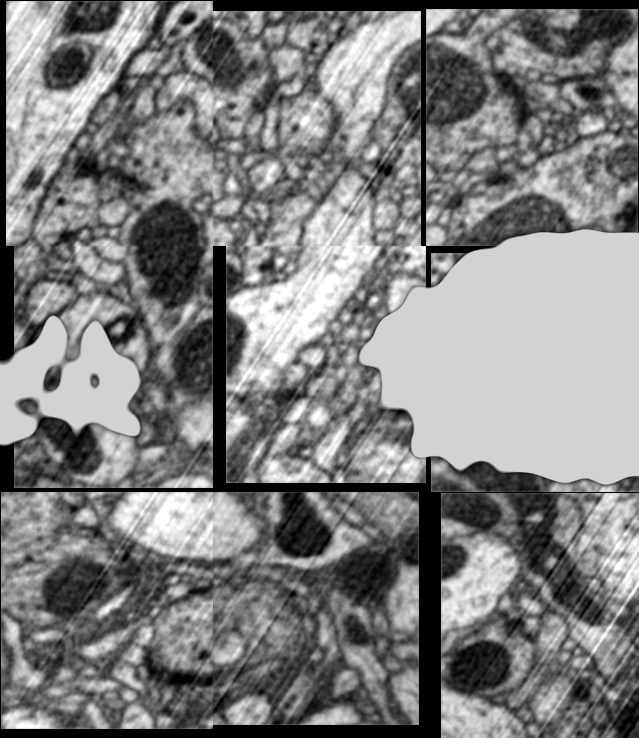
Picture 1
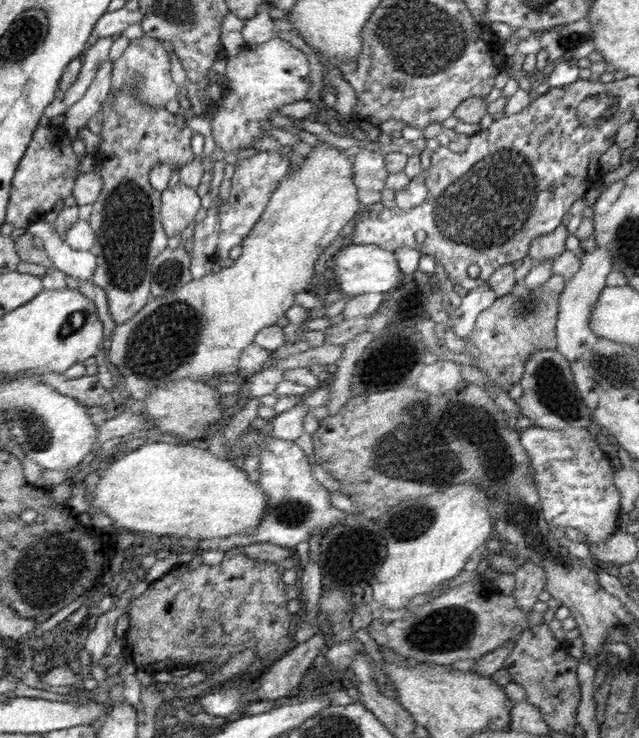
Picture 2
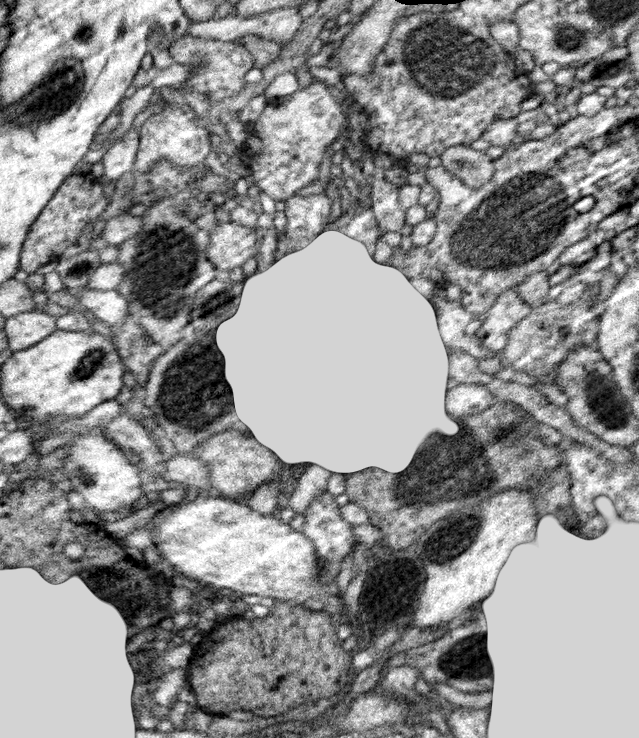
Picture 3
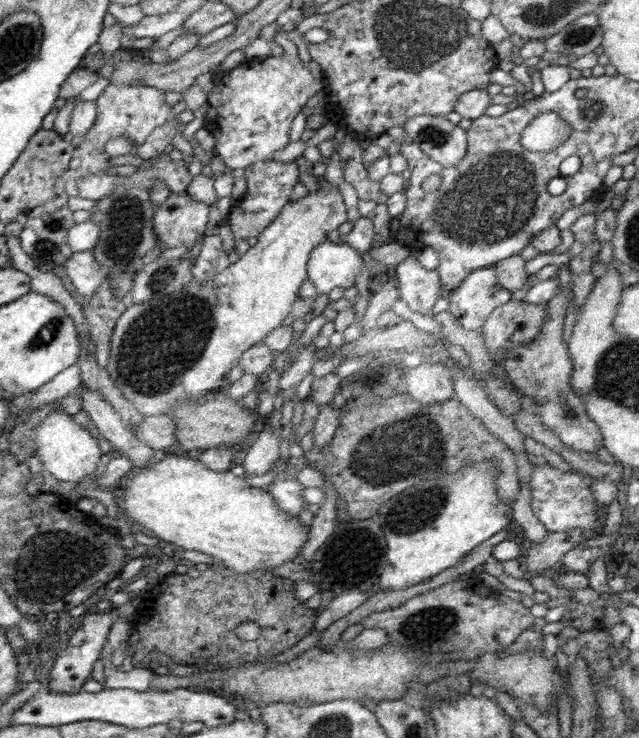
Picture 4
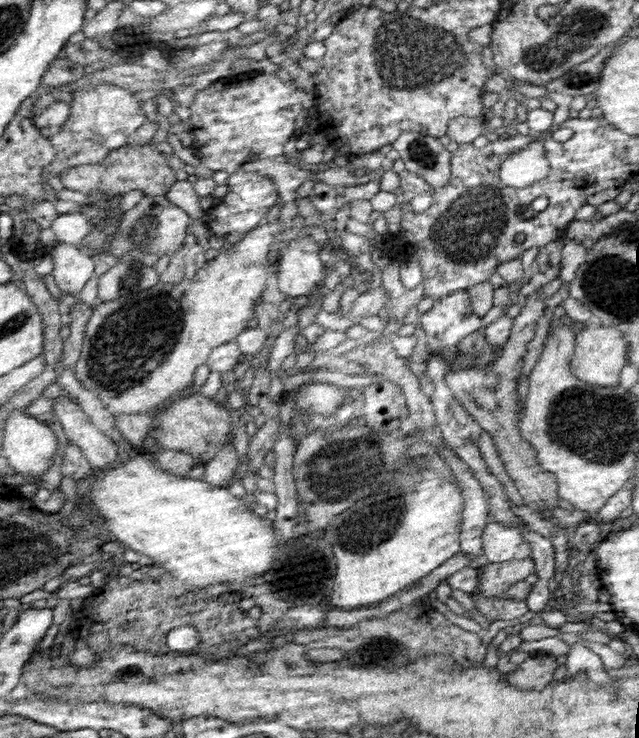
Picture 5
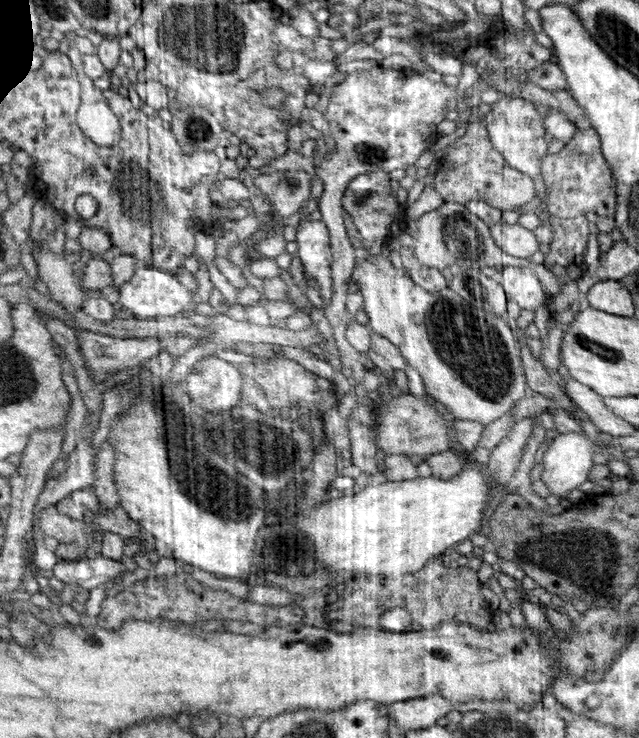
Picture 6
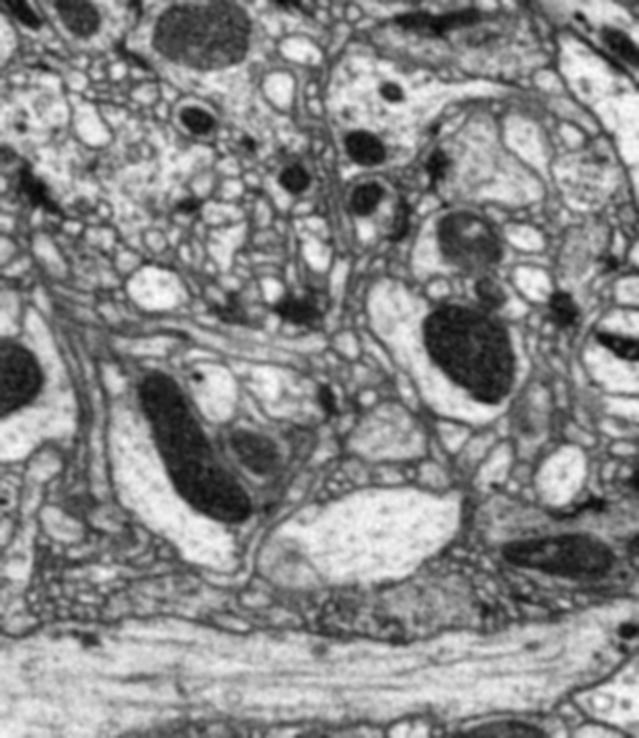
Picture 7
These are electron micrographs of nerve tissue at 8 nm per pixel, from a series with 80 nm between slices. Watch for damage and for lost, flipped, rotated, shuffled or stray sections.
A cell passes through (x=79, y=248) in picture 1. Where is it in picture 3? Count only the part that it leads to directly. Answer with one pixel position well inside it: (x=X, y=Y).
(x=111, y=307)

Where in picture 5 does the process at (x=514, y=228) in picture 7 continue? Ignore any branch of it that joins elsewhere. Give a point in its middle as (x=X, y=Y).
(x=69, y=229)

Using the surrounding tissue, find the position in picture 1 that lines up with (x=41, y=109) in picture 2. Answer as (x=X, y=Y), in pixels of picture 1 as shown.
(x=75, y=139)

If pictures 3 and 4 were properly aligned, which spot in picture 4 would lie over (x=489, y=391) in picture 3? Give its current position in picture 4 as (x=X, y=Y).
(x=454, y=376)

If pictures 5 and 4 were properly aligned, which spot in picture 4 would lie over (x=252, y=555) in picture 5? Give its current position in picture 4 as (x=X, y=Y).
(x=300, y=545)

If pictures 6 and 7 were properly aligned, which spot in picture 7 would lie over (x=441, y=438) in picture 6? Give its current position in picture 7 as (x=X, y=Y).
(x=428, y=440)

